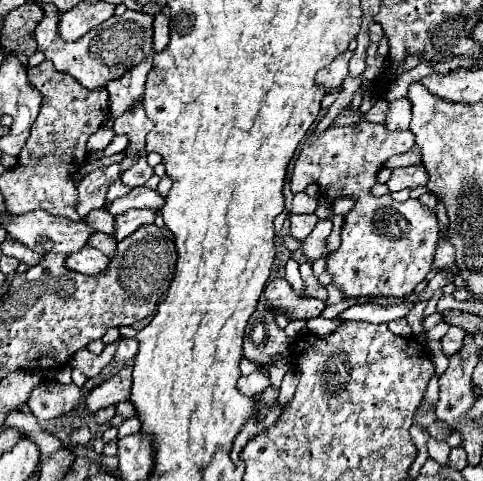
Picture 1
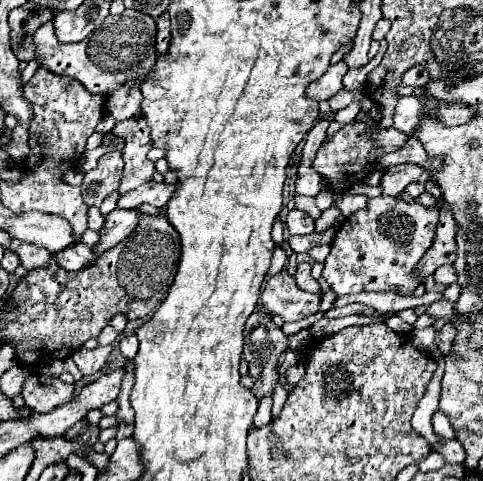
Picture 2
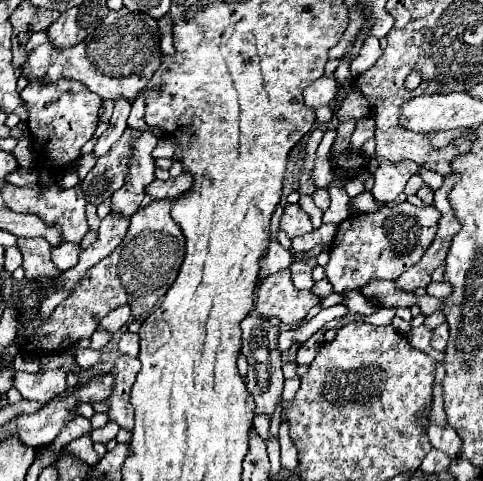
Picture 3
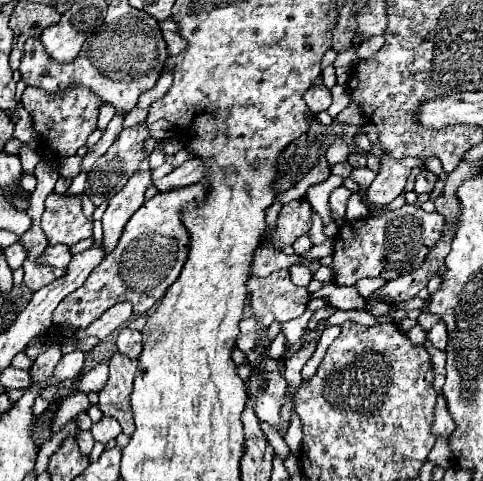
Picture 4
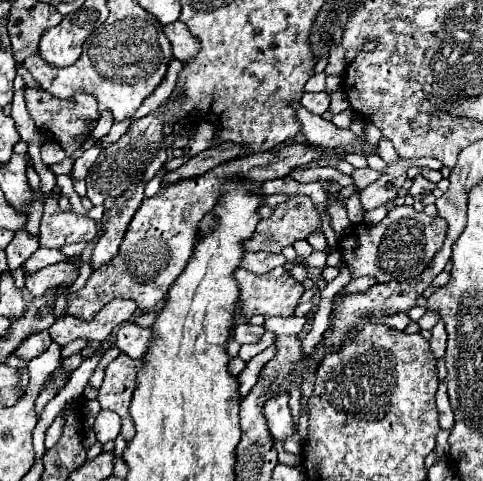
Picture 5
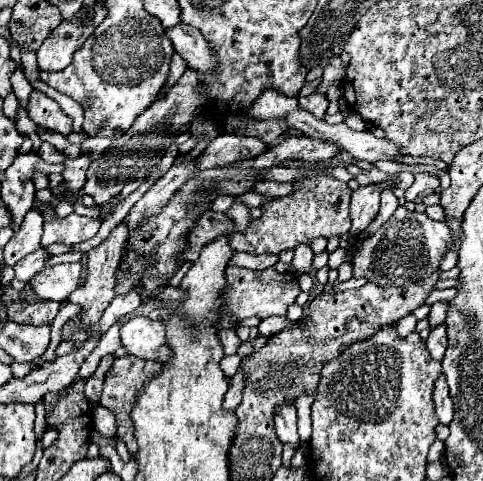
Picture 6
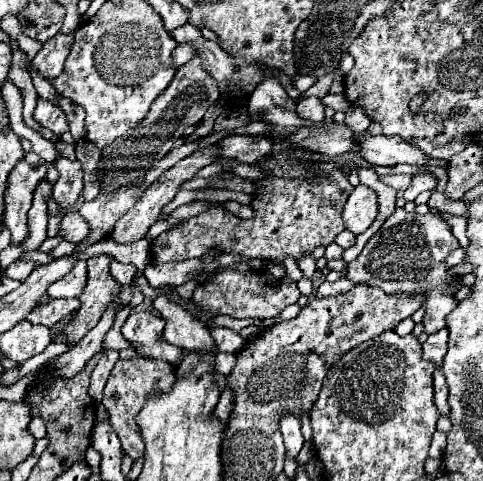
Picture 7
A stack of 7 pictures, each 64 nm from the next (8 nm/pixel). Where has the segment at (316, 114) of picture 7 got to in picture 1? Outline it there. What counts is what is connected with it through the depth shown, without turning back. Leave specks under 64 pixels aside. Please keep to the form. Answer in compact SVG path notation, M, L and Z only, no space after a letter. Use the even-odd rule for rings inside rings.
M354 52L340 54L328 68L324 68L324 72L320 72L320 76L316 76L316 84L322 86L326 90L326 94L330 90L336 90L342 86L342 80L348 74L348 60L352 58L352 54Z

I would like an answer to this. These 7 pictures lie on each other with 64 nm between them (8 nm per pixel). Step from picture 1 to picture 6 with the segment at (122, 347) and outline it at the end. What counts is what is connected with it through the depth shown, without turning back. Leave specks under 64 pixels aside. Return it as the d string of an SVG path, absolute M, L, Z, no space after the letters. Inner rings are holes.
M148 316L128 318L120 328L120 338L128 354L146 360L168 360L172 348L168 348L162 320L150 320Z

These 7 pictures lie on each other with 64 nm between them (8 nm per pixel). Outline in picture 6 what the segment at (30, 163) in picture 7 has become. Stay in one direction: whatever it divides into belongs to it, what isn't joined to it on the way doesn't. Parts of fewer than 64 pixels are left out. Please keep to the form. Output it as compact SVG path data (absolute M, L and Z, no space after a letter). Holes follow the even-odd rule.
M20 154L14 164L2 176L2 200L12 216L10 228L20 230L26 212L34 204L34 174L62 173L62 164L44 162L38 154Z

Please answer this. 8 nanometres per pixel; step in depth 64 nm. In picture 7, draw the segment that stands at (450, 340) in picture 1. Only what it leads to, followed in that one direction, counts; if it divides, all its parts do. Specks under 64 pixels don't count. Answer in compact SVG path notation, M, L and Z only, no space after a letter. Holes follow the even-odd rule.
M442 328L440 332L428 336L428 340L422 344L424 360L430 360L436 366L442 366L444 352L446 352L446 342L448 342L448 330L446 328Z

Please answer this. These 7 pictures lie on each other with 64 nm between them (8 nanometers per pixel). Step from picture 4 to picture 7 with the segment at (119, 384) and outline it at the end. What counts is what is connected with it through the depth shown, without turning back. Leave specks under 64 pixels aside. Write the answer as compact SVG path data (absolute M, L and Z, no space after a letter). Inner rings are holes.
M136 358L136 360L118 360L116 366L112 368L112 374L106 382L104 388L104 398L102 404L110 416L110 424L116 430L124 452L132 458L138 460L144 456L144 438L140 432L140 426L136 422L140 408L148 400L148 396L154 394L164 394L172 390L172 384L176 382L176 366L164 360L150 360L150 358Z

